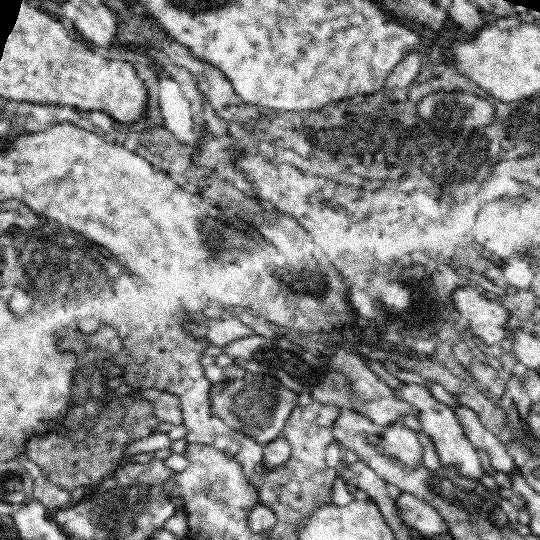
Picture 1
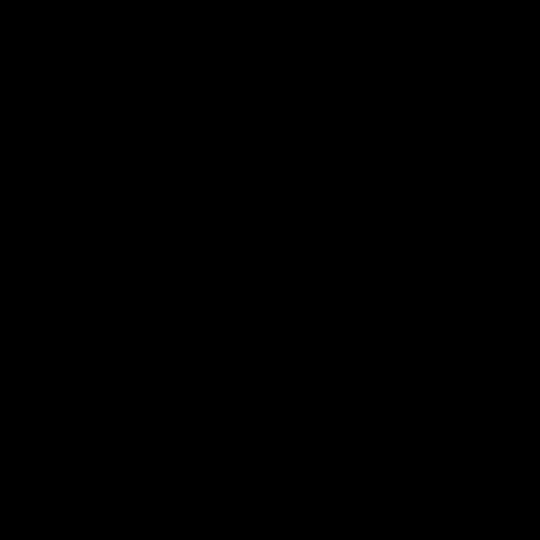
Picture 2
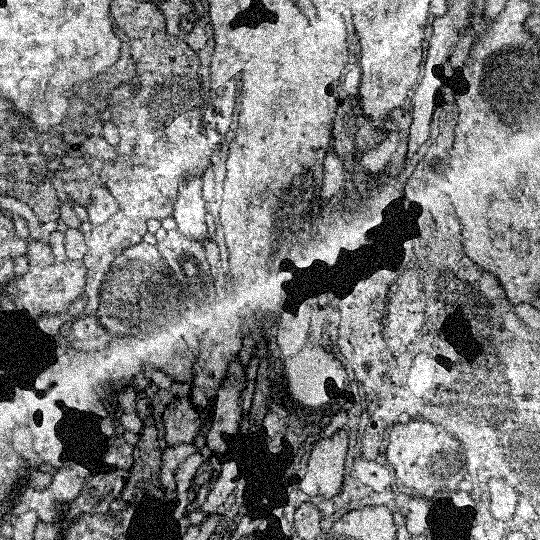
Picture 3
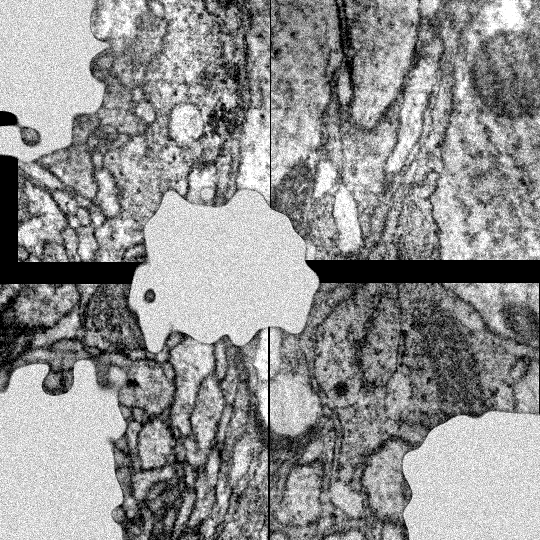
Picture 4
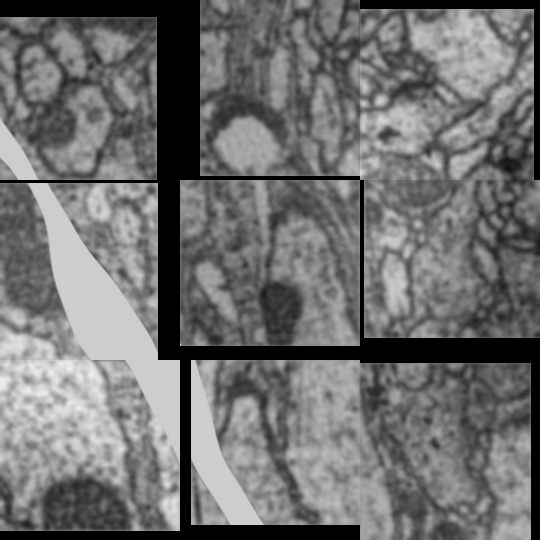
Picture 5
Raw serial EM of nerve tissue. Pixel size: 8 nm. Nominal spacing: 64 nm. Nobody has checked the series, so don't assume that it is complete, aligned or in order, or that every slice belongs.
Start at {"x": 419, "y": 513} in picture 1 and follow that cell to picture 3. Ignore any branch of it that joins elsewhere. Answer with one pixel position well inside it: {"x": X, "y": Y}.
{"x": 119, "y": 458}

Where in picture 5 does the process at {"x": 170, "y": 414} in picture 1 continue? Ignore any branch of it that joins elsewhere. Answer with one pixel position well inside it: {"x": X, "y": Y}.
{"x": 487, "y": 266}

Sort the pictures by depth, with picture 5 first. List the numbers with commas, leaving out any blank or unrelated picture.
5, 4, 3, 1

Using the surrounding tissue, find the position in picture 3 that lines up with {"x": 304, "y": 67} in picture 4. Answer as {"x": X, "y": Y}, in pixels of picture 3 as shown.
{"x": 311, "y": 73}

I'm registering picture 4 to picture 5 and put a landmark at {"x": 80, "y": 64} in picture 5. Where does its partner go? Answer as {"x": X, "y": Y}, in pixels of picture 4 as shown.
{"x": 385, "y": 537}

